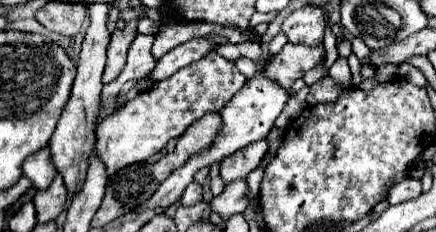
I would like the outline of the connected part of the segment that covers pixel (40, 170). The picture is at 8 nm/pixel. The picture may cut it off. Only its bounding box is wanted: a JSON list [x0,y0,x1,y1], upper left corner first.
[23,146,57,190]

